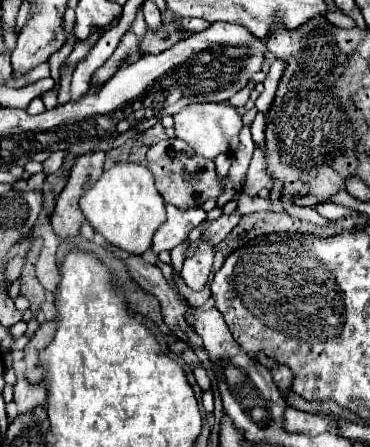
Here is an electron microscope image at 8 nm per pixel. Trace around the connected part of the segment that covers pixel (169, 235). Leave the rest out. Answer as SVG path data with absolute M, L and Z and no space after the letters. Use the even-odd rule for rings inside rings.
M166 205L168 219L166 223L156 231L152 251L170 251L176 245L184 243L188 239L188 233L198 227L206 219L206 211L202 207L192 207L192 209L178 209L174 205Z

